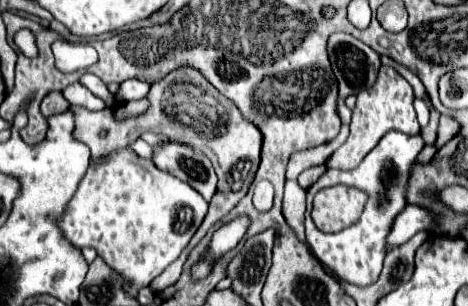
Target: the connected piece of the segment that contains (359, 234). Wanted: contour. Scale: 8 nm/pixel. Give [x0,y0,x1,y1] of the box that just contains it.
[305,131,425,285]

